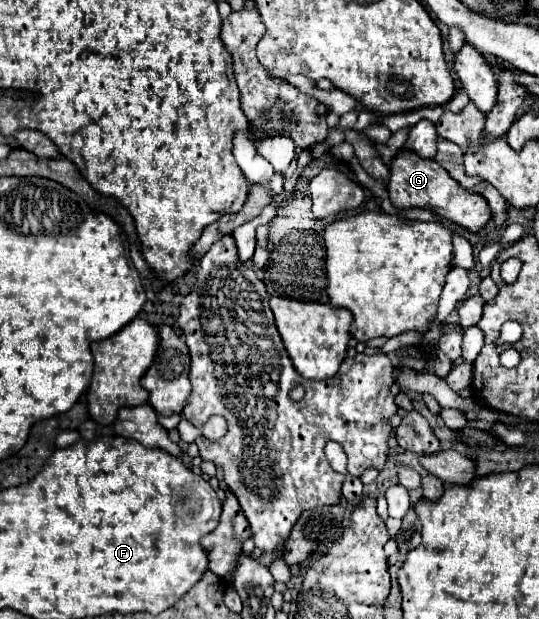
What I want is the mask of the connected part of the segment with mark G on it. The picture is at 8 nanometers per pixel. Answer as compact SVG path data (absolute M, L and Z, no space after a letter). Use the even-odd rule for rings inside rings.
M399 150L399 154L393 158L387 192L389 192L393 206L399 210L413 208L413 206L429 208L429 210L437 212L439 216L445 216L453 224L463 226L471 232L481 230L487 224L487 220L491 218L489 204L481 194L475 194L475 192L469 192L467 188L463 188L457 180L453 180L449 176L449 172L437 160L431 160L431 158L425 160L411 150Z

